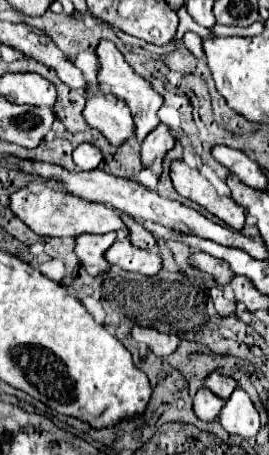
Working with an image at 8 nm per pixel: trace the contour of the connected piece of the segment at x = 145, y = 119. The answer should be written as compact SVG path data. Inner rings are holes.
M102 40L96 48L98 54L98 62L100 62L100 72L98 72L98 84L102 84L102 88L108 90L108 94L116 96L118 100L124 100L128 104L128 108L132 110L132 120L134 120L134 128L136 128L136 140L142 142L144 136L148 136L148 132L152 132L152 128L156 128L160 124L158 120L158 110L162 106L162 96L156 94L152 90L152 86L140 78L124 60L124 56L120 54L120 50L116 48L114 42L110 40Z

